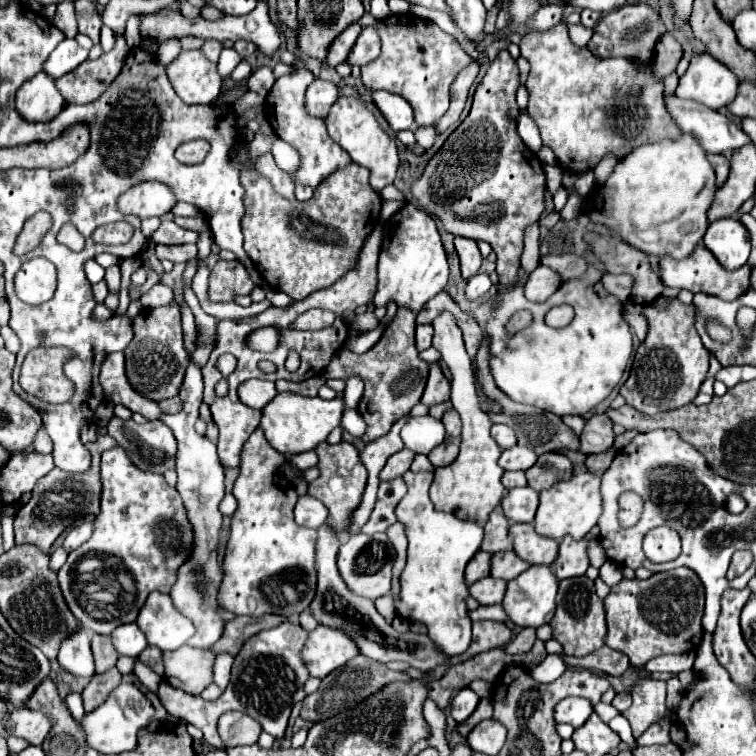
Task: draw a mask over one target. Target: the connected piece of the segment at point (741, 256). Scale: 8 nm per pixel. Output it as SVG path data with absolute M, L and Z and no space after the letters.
M736 218L712 222L704 234L704 244L726 270L738 270L750 254L750 234Z

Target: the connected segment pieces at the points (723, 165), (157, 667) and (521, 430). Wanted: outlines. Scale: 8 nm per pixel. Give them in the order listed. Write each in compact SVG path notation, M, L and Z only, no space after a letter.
M708 154L708 160L710 160L710 164L716 170L716 188L720 188L726 182L726 178L728 178L730 162L724 156L718 156L718 154Z
M148 646L146 650L142 650L142 654L138 656L146 666L154 668L154 672L158 672L164 678L164 662L162 662L162 652L154 646Z
M486 338L482 340L482 346L478 350L478 370L480 370L480 380L482 380L482 386L486 388L486 394L492 398L492 400L498 400L498 404L502 404L506 408L506 412L498 414L498 416L490 416L492 422L502 422L502 424L510 424L510 428L516 430L516 436L518 436L518 444L522 446L530 446L534 448L534 452L538 454L546 454L546 452L556 452L556 450L580 450L580 440L578 436L554 414L546 412L546 410L540 410L536 406L528 406L528 404L516 404L512 402L504 392L498 392L498 388L494 388L494 380L490 380L490 372L488 372L488 352L486 352Z

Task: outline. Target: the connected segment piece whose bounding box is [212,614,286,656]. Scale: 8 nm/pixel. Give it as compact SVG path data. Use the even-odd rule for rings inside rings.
M266 614L266 616L260 616L260 618L254 618L254 616L236 616L232 622L226 624L224 628L224 634L222 638L212 646L212 652L214 654L220 654L220 652L226 652L230 656L236 656L242 648L242 644L262 632L262 630L268 630L268 628L274 628L278 626L280 622L284 622L286 618L282 616L272 616L272 614Z

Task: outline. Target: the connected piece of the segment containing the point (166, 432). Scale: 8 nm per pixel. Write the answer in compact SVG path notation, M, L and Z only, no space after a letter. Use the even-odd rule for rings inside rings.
M114 416L108 422L108 434L126 448L138 468L164 474L164 470L174 466L176 440L172 430L160 420L136 424L134 420L120 420Z

